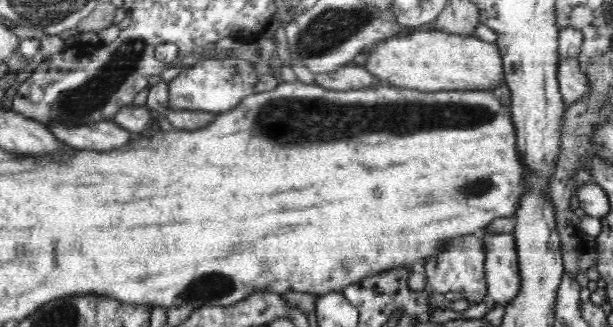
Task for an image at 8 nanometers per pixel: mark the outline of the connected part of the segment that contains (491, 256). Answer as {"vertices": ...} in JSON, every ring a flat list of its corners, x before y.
{"vertices":[[488,227,479,233,483,235,488,298,490,303,506,308,518,296,521,286,516,241,513,233,488,233,486,230]]}

